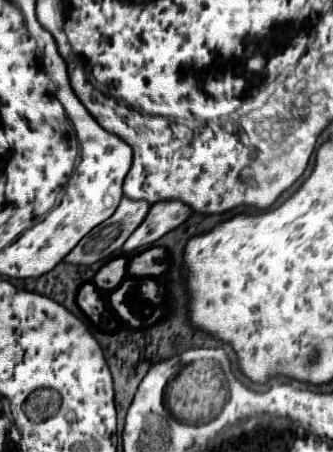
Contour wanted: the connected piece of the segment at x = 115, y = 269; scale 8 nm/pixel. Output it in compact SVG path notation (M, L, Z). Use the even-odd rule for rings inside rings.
M126 256L112 258L96 272L96 276L92 280L94 286L102 292L112 292L112 288L116 288L116 284L120 284L120 280L126 276L126 266L128 266Z

